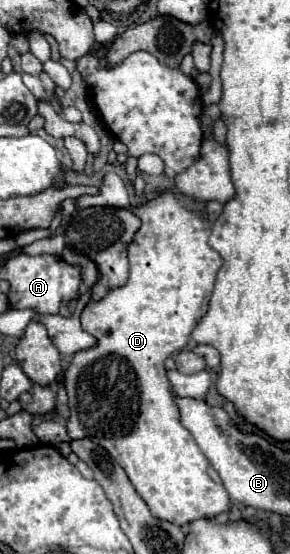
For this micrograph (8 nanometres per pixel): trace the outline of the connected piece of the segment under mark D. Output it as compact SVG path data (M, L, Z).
M170 192L134 208L132 212L142 220L142 226L128 248L130 278L126 286L110 290L100 302L86 304L80 316L82 328L98 338L98 346L74 354L70 368L64 374L64 386L70 398L70 418L66 428L72 440L88 438L110 452L110 456L126 470L152 516L184 526L196 518L218 516L228 508L230 496L222 484L216 484L208 476L206 456L200 452L192 434L180 424L164 360L186 346L192 328L208 310L216 272L224 260L208 246L208 220L202 218L200 212L188 212Z

